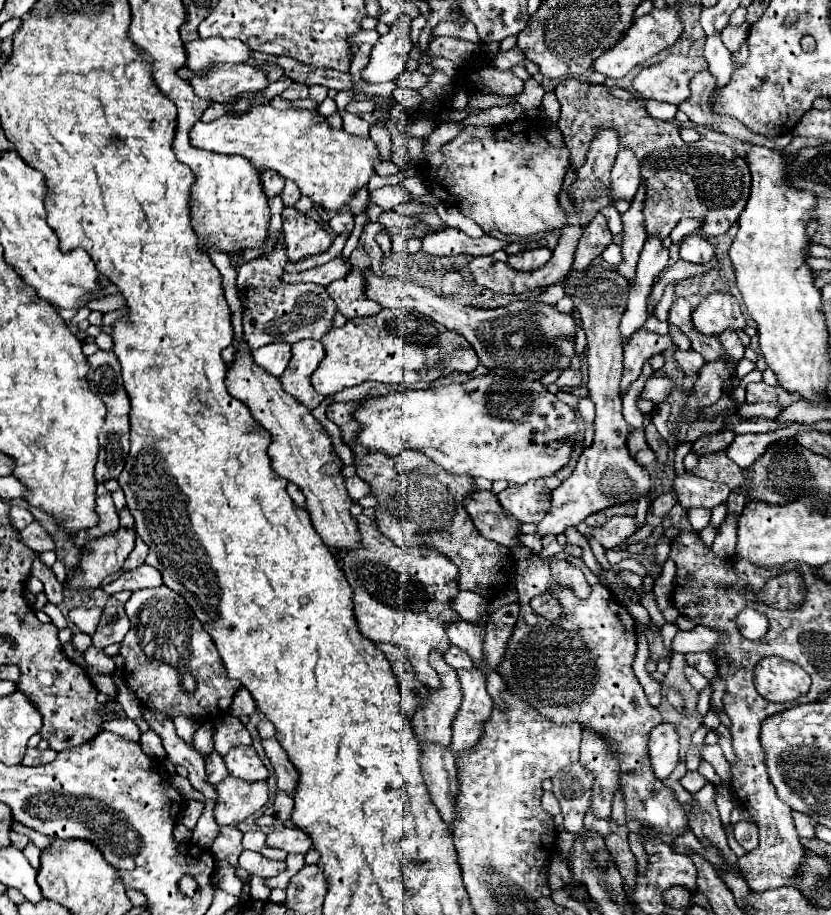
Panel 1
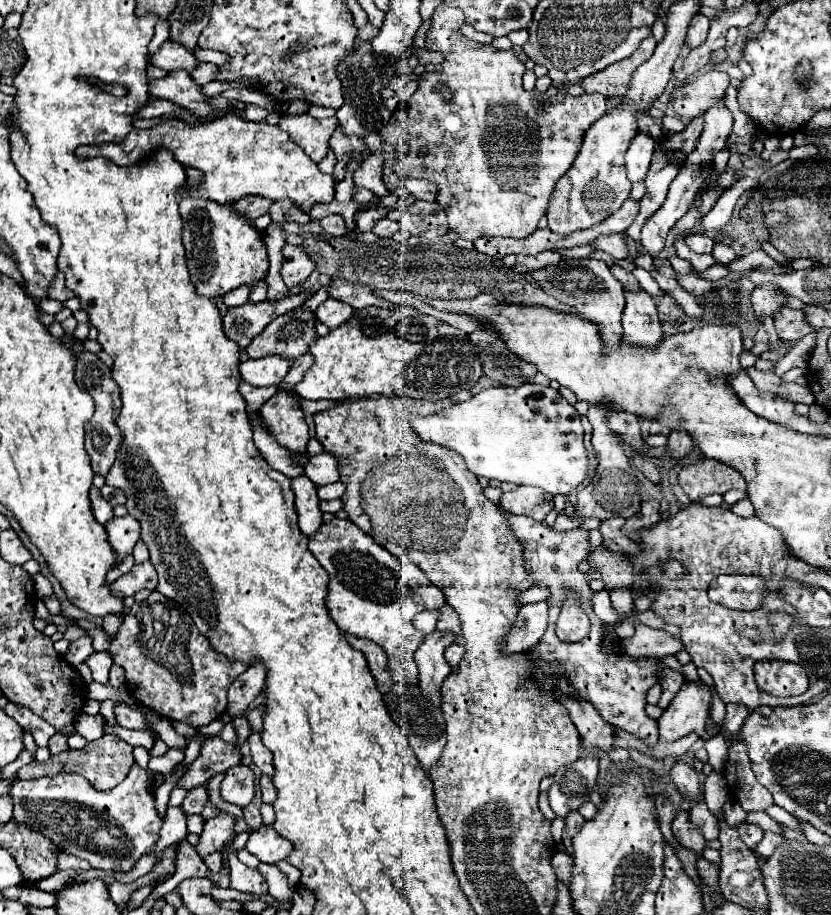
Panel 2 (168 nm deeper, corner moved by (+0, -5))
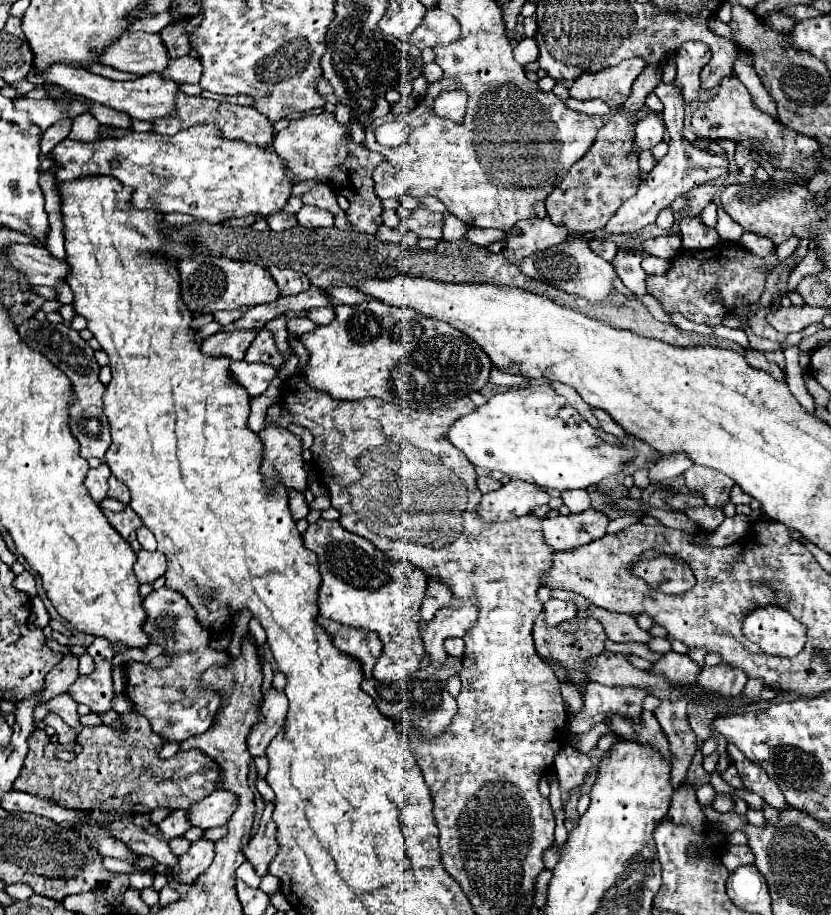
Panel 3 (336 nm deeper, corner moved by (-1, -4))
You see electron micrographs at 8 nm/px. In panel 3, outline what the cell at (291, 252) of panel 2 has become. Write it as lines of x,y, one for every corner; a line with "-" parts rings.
273,267
273,269
269,269
269,273
275,279
281,295
297,295
297,293
311,287
309,279
305,275
301,275
301,273
297,273
297,271
293,271
293,269

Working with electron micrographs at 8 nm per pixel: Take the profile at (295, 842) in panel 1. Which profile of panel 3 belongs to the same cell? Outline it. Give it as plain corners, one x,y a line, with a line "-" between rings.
265,803
265,811
263,811
261,825
259,825
257,833
241,849
241,853
253,865
253,869
255,869
255,873
259,877
263,877
267,873
269,861
277,855
277,841
275,841
275,829
277,827
275,827
275,823
271,819
273,809
275,809
273,803

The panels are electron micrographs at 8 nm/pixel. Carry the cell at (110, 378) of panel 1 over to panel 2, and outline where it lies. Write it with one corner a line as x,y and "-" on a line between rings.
90,352
78,354
76,382
96,402
96,414
92,416
92,420
86,426
86,450
90,454
94,474
100,474
100,476
106,478
108,472
110,472
110,468
112,468
112,462
116,460
116,452
118,452
118,448
122,444
122,432
120,432
120,428
116,424
116,418
120,414
120,406
122,406
122,402
120,402
120,390
118,390
118,384
112,380
110,368
104,362
100,362
96,358
96,354
90,354

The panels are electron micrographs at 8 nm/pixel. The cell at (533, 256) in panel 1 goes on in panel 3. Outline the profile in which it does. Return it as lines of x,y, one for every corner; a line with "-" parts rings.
533,217
533,219
517,221
517,225
505,235
507,245
503,255
517,265
521,257
529,257
537,251
563,243
567,235
569,235
569,229
565,225
553,223
549,217
545,219

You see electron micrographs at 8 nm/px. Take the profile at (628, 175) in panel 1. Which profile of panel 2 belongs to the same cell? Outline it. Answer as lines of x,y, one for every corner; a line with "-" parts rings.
638,132
630,142
630,148
626,150
626,174
632,184
644,182
650,168
652,154
654,154
652,138
648,138
648,134

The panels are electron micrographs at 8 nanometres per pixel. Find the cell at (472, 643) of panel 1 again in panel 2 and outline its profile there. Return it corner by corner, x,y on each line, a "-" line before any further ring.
448,604
444,608
440,608
440,618
438,618
438,624
436,624
436,630
440,632
452,632
456,638
462,636
462,626
460,626
460,618
454,616
454,614
446,614
446,610
452,610

